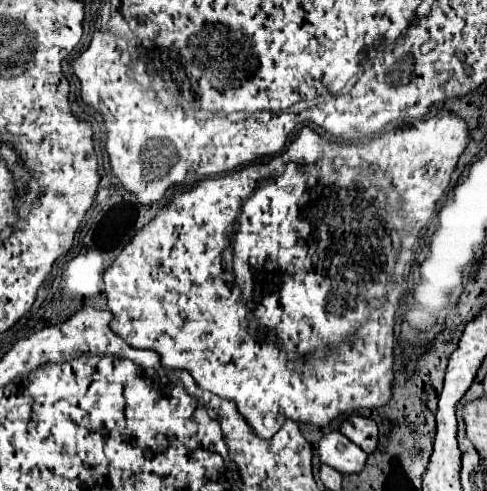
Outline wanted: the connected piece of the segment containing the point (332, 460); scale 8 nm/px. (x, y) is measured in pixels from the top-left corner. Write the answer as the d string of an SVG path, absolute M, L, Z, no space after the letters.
M339 431L325 433L319 441L317 453L321 463L341 473L359 473L365 467L367 459L367 453Z

